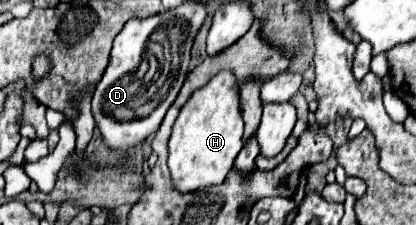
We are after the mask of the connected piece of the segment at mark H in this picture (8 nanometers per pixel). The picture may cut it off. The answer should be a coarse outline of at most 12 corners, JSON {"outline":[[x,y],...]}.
{"outline":[[220,71],[172,127],[178,191],[218,185],[242,149],[240,89]]}

